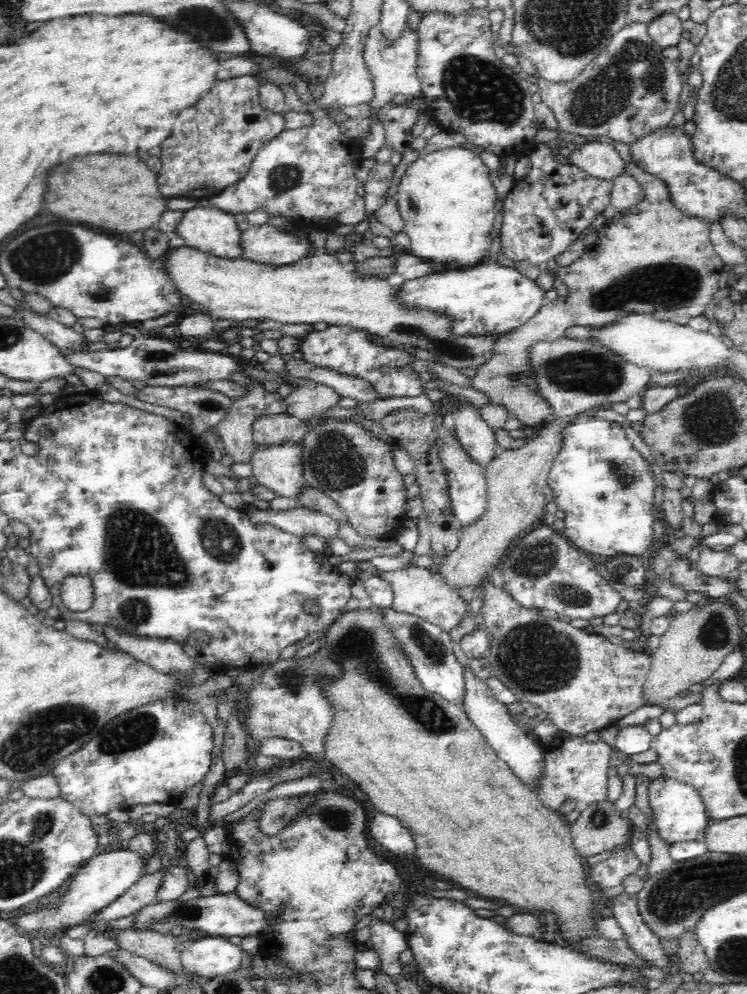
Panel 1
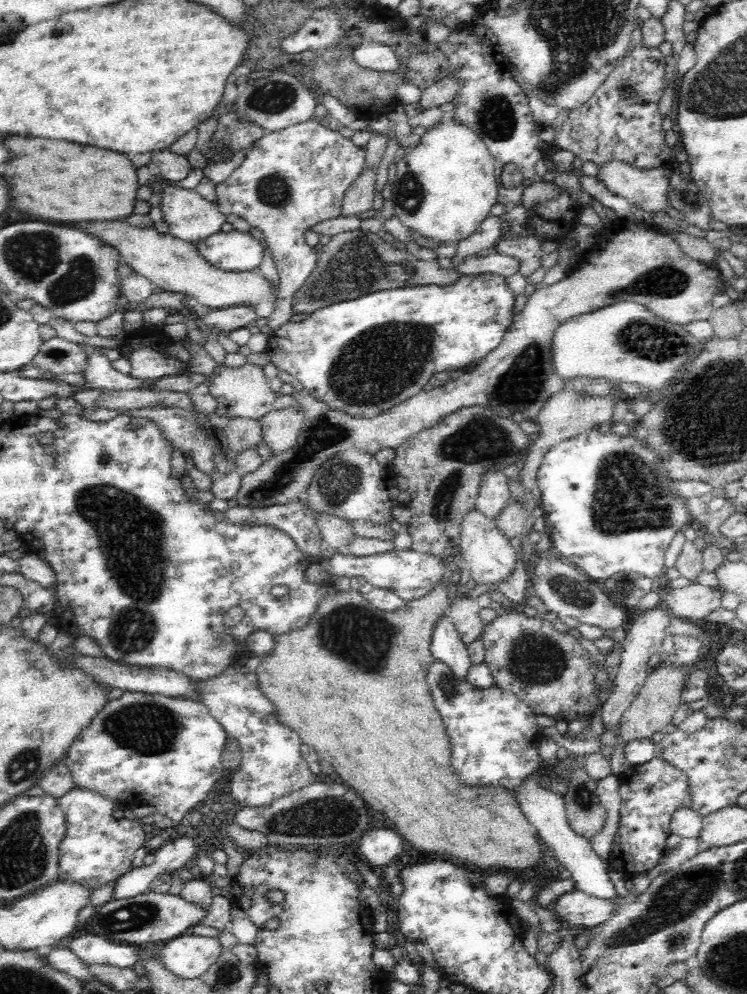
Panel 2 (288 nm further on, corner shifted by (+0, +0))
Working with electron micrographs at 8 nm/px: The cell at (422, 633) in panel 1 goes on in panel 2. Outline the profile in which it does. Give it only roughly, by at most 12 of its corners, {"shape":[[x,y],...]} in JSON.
{"shape":[[438,658],[430,692],[466,782],[520,780],[542,764],[534,710],[480,690]]}

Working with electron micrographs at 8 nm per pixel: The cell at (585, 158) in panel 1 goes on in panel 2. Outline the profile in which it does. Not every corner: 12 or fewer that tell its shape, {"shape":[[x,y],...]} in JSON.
{"shape":[[620,158],[598,162],[596,178],[646,212],[662,212],[668,170]]}

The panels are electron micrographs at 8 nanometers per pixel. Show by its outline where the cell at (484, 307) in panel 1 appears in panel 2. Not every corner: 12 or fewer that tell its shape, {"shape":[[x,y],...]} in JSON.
{"shape":[[500,274],[338,302],[270,364],[374,418],[514,326]]}

